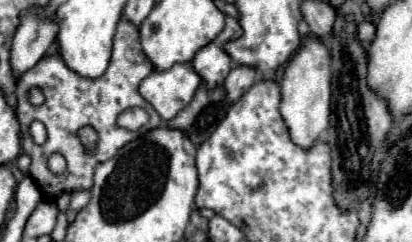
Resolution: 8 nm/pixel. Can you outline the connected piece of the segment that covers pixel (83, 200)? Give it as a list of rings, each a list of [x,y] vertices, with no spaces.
[[[76,190],[76,192],[72,192],[72,200],[70,200],[70,206],[68,206],[68,222],[74,220],[78,208],[86,206],[88,200],[90,200],[90,192],[88,190]]]

